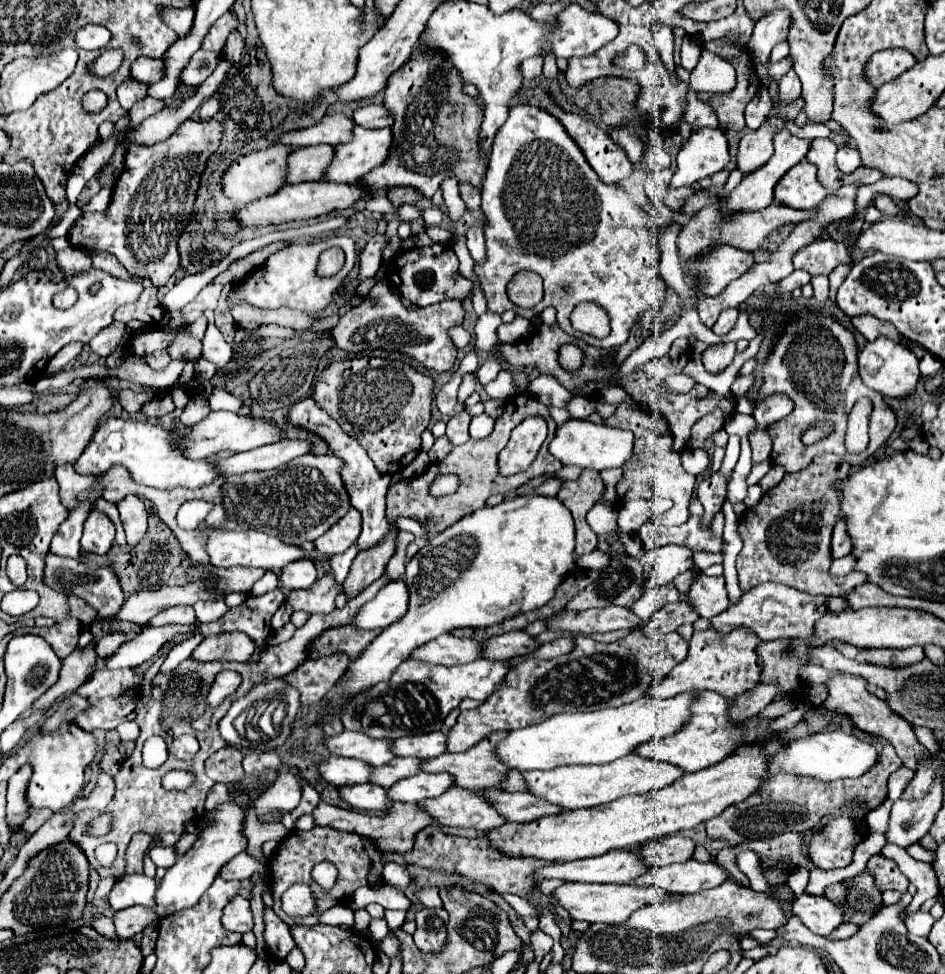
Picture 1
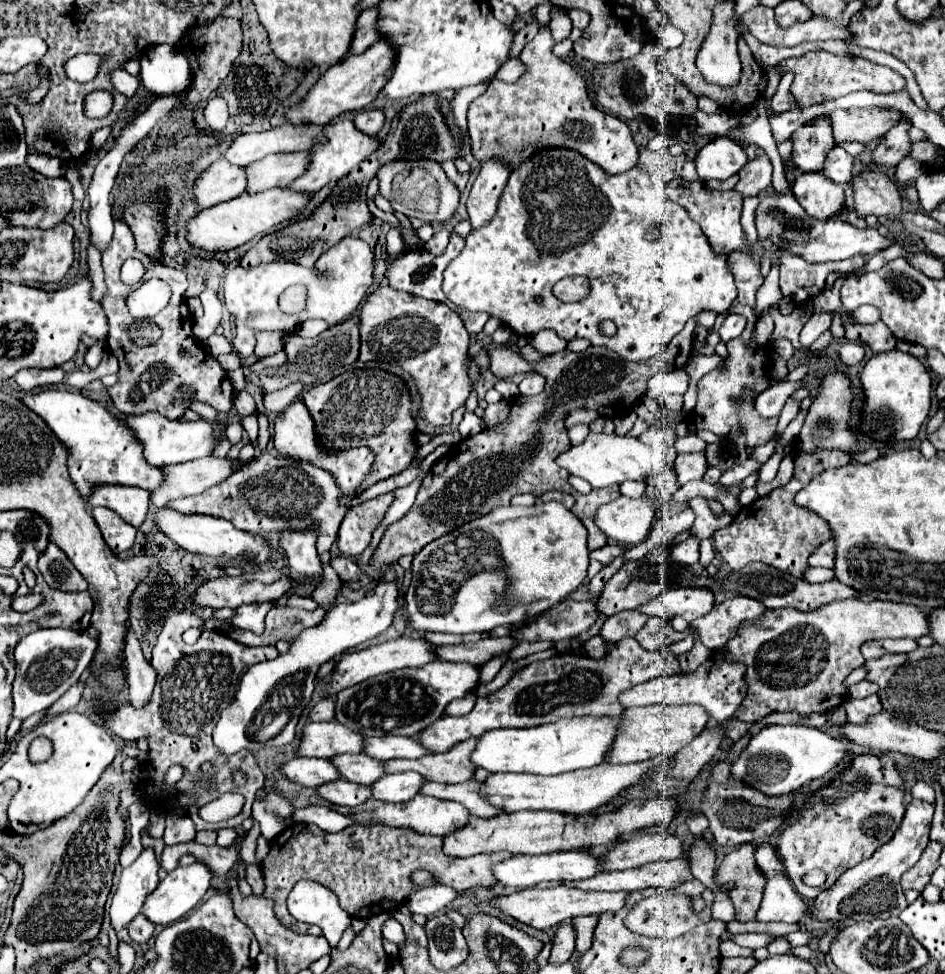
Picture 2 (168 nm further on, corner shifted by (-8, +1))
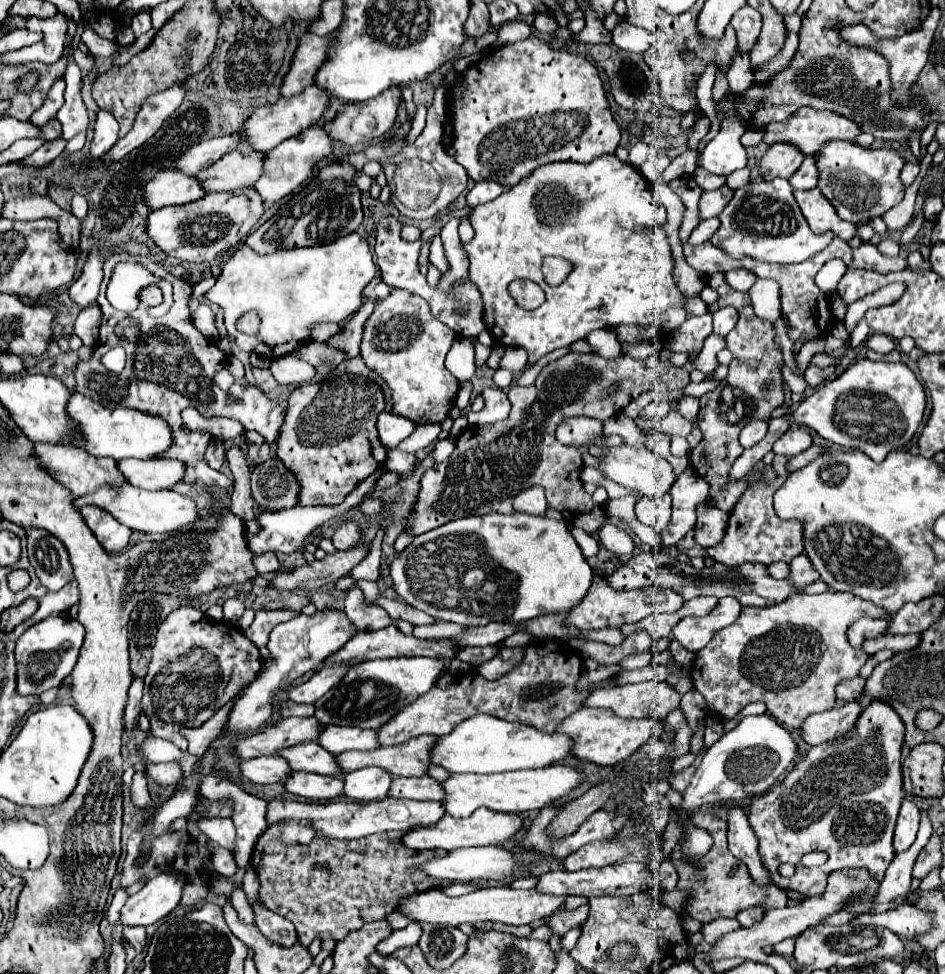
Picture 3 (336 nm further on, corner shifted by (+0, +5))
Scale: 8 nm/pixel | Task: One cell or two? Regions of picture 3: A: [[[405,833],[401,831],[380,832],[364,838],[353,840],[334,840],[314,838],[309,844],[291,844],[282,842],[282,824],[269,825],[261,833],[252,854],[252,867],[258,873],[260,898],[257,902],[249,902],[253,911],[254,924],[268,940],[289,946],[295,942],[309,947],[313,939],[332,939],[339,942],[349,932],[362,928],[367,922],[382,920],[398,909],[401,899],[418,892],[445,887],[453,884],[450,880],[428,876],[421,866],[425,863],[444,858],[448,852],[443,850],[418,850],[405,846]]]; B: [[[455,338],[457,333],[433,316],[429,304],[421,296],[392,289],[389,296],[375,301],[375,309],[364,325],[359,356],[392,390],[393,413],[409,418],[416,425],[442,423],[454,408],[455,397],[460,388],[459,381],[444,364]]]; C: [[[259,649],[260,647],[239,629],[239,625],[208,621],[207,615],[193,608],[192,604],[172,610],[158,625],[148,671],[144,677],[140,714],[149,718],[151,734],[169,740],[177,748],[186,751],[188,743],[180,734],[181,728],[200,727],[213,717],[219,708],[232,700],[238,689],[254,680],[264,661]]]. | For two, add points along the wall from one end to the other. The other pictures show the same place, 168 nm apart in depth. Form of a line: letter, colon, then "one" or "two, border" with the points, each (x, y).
A: two, border (261, 899), (270, 909), (284, 916), (292, 924), (298, 941)
B: one
C: one

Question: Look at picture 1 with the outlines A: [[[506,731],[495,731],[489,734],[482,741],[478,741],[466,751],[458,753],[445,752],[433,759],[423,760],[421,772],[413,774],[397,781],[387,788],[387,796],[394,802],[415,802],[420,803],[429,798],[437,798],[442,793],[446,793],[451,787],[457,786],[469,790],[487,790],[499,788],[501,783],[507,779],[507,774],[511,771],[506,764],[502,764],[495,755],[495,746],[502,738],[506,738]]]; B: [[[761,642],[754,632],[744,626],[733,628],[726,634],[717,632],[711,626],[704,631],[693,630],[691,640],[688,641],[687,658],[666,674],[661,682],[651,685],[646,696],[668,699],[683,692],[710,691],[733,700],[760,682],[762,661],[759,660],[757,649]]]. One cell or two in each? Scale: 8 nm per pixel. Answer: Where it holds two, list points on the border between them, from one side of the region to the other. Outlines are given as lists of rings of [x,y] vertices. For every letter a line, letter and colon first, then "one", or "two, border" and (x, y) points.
A: two, border (421, 772), (423, 770), (432, 773), (448, 772), (453, 777), (454, 785)
B: one

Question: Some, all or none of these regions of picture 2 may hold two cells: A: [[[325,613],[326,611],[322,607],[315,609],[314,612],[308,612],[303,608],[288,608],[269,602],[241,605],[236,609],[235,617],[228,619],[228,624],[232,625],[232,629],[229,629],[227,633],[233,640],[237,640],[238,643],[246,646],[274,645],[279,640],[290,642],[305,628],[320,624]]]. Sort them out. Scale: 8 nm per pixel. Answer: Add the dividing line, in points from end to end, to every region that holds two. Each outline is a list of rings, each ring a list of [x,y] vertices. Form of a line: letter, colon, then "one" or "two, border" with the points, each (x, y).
A: two, border (273, 604), (264, 615), (264, 629), (258, 634), (247, 628), (232, 627)

